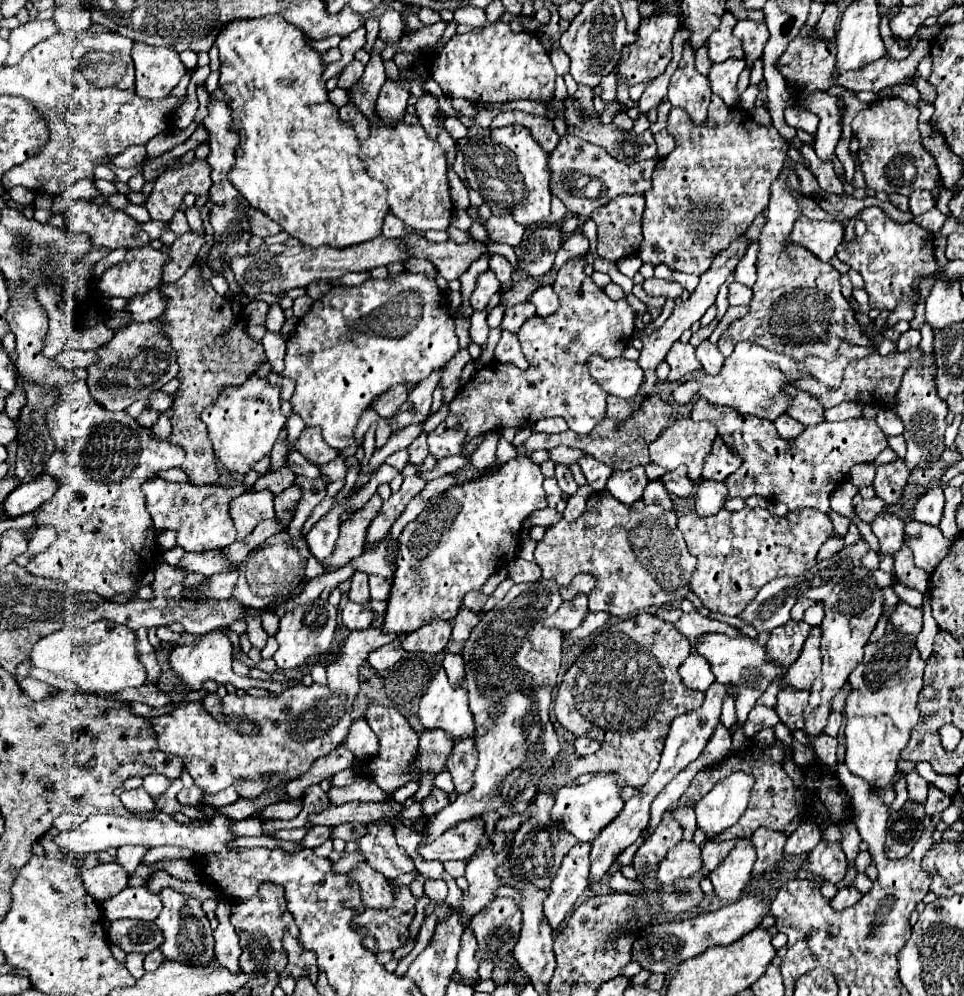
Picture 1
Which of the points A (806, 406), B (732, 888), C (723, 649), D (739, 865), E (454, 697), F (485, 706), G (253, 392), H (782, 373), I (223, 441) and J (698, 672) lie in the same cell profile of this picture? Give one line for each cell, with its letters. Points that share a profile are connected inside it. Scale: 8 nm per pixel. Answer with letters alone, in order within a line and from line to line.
A
B D
C
E
F
G I
H
J

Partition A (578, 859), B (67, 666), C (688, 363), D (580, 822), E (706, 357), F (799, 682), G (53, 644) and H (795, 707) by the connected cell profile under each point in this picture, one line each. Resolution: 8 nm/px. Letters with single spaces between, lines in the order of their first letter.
A
B G
C
D
E
F
H

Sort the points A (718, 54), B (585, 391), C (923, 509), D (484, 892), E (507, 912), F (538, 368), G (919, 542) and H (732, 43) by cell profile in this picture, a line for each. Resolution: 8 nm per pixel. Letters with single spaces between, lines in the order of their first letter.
A H
B F
C
D
E
G

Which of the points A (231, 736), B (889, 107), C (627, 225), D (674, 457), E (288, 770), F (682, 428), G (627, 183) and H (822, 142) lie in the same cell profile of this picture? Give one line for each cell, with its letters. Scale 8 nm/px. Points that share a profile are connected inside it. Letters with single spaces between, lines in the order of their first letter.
A E
B
C
D F
G
H

